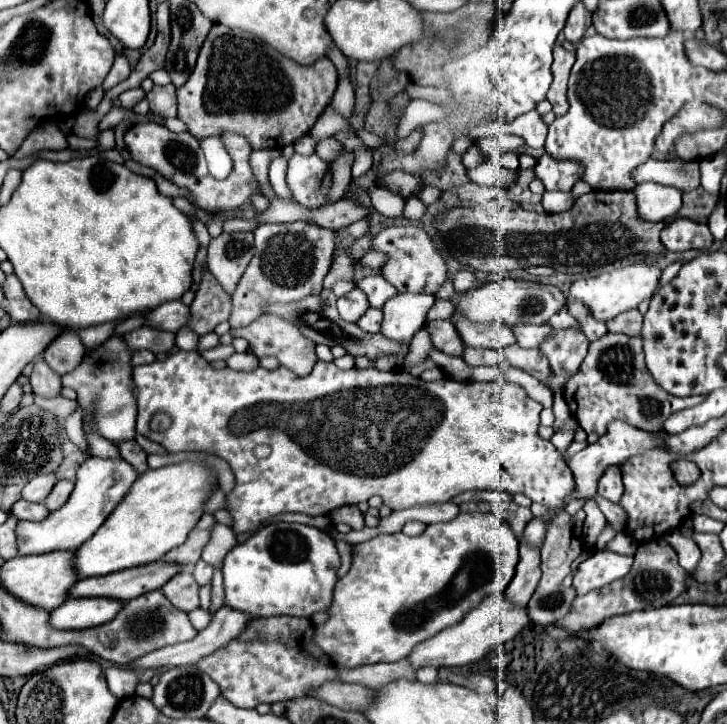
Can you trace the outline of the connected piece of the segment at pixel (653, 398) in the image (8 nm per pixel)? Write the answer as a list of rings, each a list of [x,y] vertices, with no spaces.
[[[605,333],[601,339],[589,345],[589,353],[583,359],[575,375],[565,381],[563,397],[571,415],[585,429],[587,441],[595,443],[615,419],[637,425],[645,431],[659,431],[663,421],[681,409],[699,405],[703,397],[673,397],[665,393],[645,369],[641,337],[629,337],[619,333]]]

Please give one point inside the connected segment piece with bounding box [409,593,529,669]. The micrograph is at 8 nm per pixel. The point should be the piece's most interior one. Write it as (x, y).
(495, 620)

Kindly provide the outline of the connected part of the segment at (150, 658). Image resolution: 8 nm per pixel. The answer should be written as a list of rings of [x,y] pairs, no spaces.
[[[221,607],[221,609],[213,615],[209,627],[203,629],[203,631],[199,631],[193,641],[177,643],[177,645],[171,645],[171,647],[163,647],[163,649],[151,651],[149,655],[143,655],[143,657],[135,659],[129,667],[131,667],[133,671],[143,671],[143,669],[155,669],[155,667],[159,667],[159,665],[161,665],[161,667],[167,667],[167,665],[171,665],[171,667],[175,667],[175,665],[193,665],[193,663],[201,661],[203,657],[207,657],[209,653],[213,653],[215,649],[221,649],[221,647],[225,647],[229,641],[233,641],[235,637],[239,637],[251,621],[253,621],[253,615],[249,615],[249,613],[241,613],[241,611],[231,609],[231,607]]]

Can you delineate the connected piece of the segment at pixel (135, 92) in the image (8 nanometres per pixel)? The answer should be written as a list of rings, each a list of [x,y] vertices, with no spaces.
[[[139,87],[139,89],[129,89],[129,91],[125,91],[125,93],[119,95],[121,105],[123,105],[125,109],[133,109],[143,97],[145,97],[145,91],[143,91],[141,87]]]

